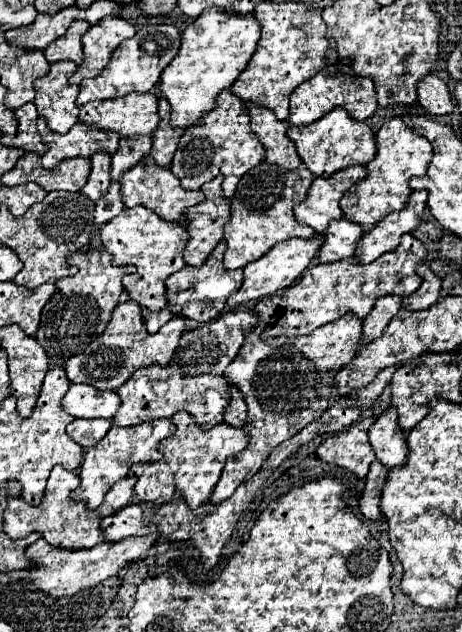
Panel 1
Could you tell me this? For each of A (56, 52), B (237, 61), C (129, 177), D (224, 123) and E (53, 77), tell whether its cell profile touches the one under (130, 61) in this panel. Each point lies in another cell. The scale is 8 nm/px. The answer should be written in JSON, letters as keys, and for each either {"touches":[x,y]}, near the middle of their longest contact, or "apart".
{"A":"apart","B":{"touches":[172,58]},"C":"apart","D":"apart","E":{"touches":[76,97]}}

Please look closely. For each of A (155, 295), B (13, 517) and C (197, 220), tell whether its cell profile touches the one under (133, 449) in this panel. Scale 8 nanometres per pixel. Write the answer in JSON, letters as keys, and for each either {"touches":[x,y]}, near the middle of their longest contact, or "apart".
{"A":"apart","B":{"touches":[103,497]},"C":"apart"}

